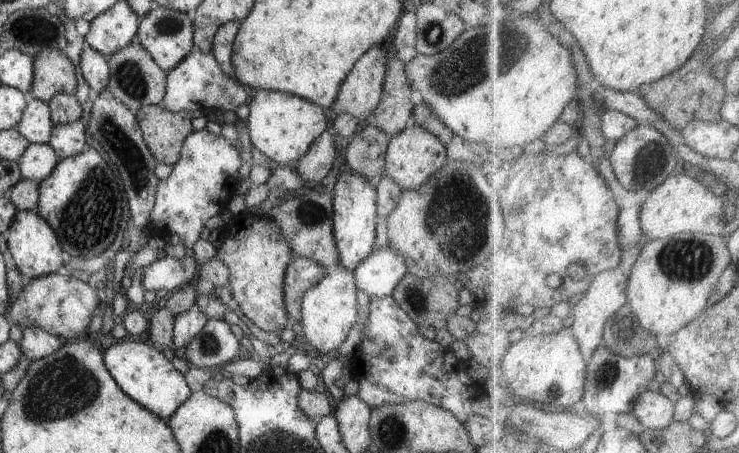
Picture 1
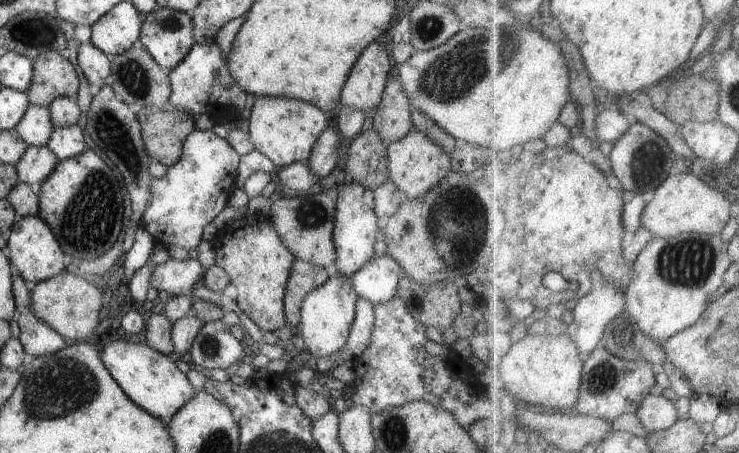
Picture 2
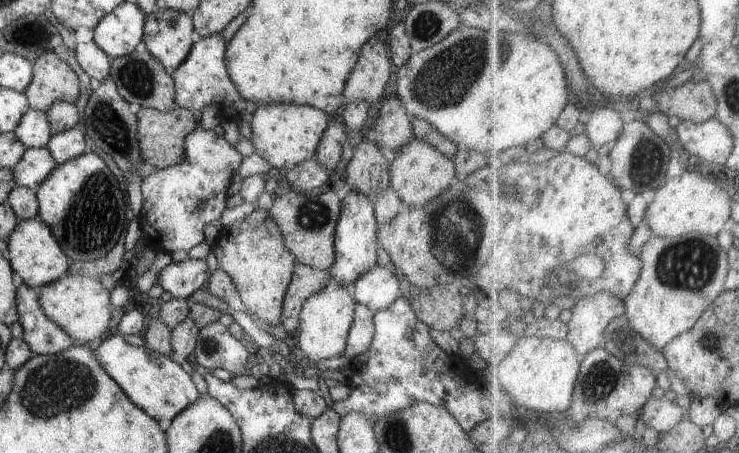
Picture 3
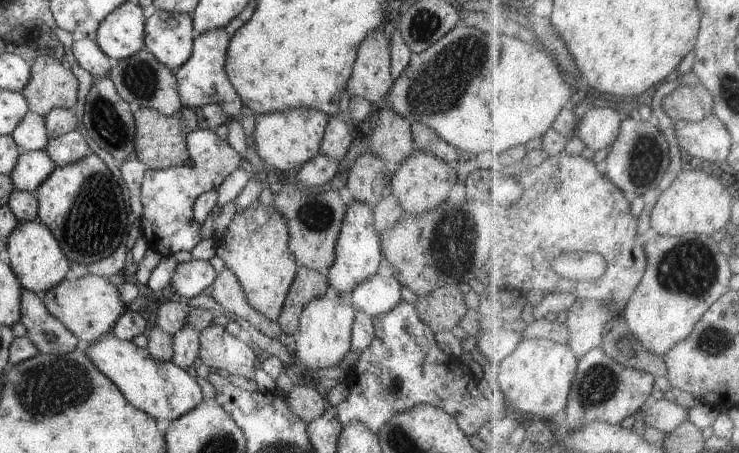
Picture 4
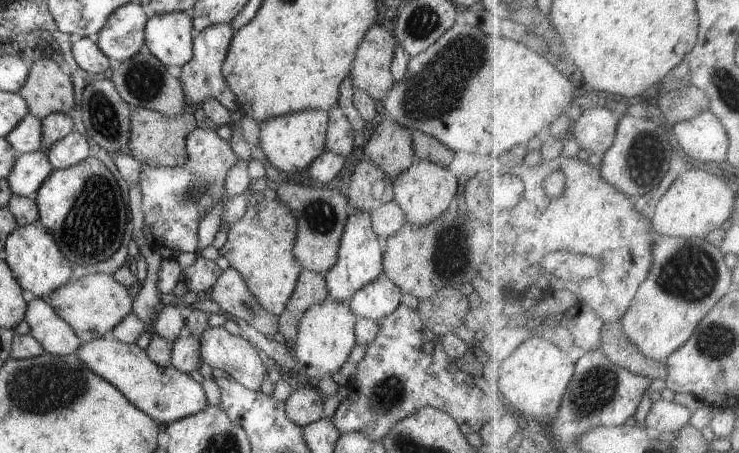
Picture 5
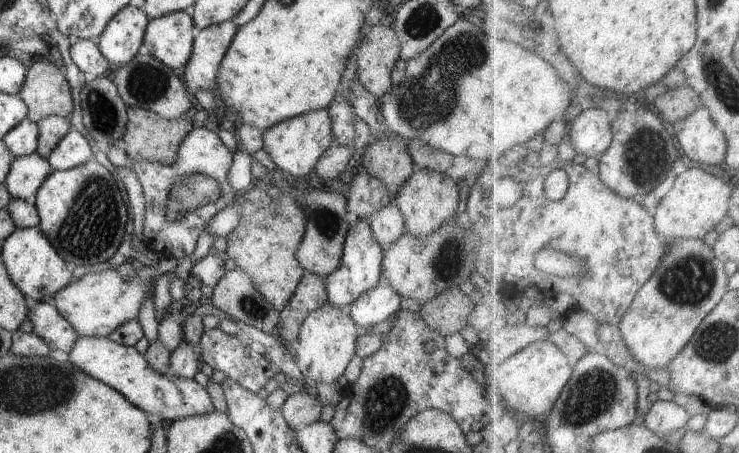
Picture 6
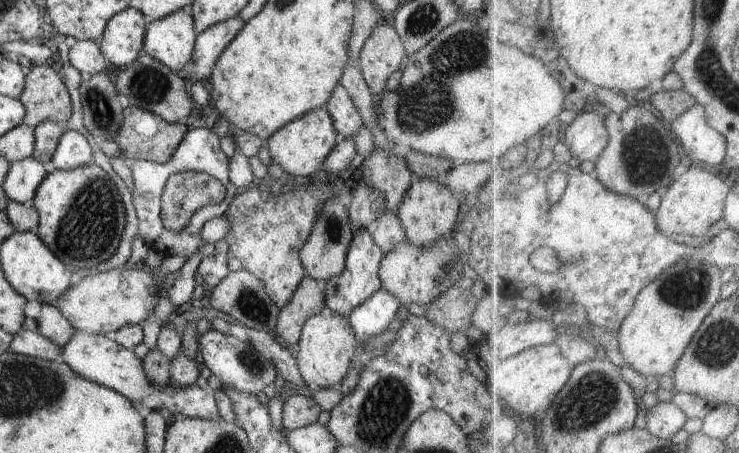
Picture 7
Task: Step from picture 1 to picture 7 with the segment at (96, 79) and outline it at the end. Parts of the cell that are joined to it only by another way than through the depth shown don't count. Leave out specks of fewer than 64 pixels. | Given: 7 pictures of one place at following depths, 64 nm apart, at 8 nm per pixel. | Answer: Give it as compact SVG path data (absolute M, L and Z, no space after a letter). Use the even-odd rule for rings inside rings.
M78 40L74 48L76 50L69 50L68 53L70 64L82 74L83 80L88 80L92 74L104 72L109 67L109 62L93 40Z

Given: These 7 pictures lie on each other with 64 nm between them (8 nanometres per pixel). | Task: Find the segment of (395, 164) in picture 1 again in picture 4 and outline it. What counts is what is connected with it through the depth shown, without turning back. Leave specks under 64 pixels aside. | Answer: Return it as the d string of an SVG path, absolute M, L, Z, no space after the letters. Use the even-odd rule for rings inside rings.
M415 147L410 156L406 156L406 160L402 160L402 164L395 167L390 184L394 196L407 214L424 214L444 203L455 183L459 181L461 179L453 164L440 160L432 152L424 152L422 148Z

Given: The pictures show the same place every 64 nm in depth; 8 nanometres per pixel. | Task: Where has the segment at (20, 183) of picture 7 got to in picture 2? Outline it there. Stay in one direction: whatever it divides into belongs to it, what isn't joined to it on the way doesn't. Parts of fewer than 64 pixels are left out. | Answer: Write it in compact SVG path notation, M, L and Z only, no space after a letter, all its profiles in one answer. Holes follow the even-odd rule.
M27 146L20 160L15 164L20 183L39 186L56 168L58 157L44 146Z

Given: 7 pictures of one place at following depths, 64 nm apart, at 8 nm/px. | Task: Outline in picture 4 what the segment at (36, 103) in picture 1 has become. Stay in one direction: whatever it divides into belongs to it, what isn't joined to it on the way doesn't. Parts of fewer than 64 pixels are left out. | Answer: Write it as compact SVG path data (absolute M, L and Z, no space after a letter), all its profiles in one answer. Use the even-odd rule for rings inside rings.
M30 111L24 115L11 136L21 151L45 150L50 139L44 117Z

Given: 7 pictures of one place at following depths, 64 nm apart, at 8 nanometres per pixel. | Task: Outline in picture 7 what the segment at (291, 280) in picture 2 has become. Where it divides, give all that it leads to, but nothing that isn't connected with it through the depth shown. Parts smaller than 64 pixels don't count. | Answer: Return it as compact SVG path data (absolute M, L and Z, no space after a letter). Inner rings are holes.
M305 276L296 287L288 304L279 309L274 332L282 338L286 346L295 348L300 340L300 330L310 316L326 310L324 292L318 280Z

